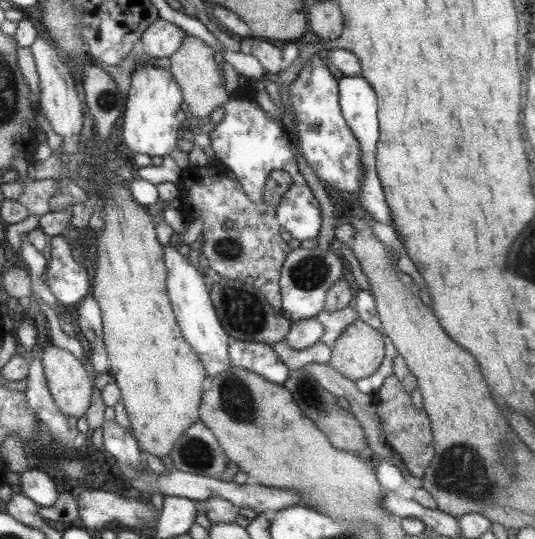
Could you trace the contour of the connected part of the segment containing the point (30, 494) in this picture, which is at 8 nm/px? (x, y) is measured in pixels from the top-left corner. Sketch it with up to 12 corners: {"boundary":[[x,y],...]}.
{"boundary":[[28,468],[20,473],[22,494],[39,507],[56,503],[50,472]]}

